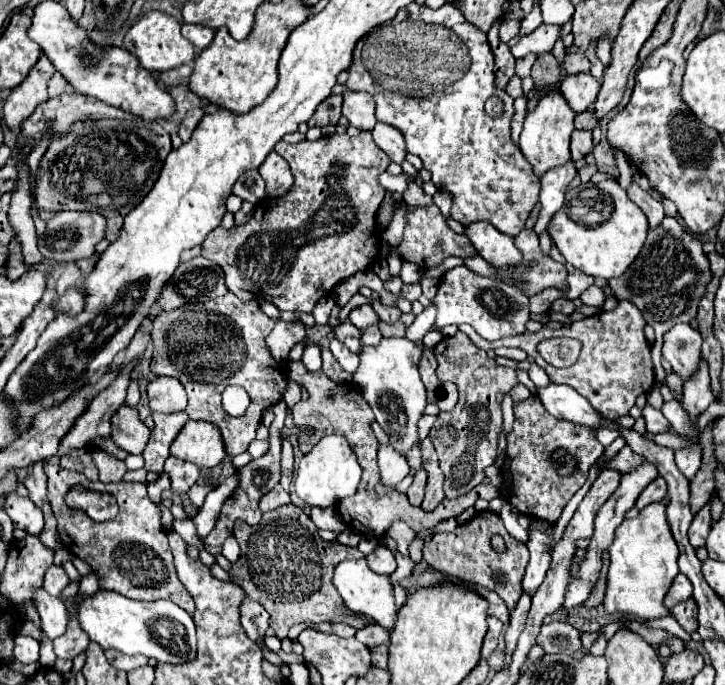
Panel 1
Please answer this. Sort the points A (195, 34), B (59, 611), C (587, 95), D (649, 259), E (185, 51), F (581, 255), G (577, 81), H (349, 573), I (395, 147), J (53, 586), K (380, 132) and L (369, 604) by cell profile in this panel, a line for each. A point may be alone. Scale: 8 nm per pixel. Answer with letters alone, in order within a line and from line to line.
A
B
C G
D
E
F
H L
I K
J

